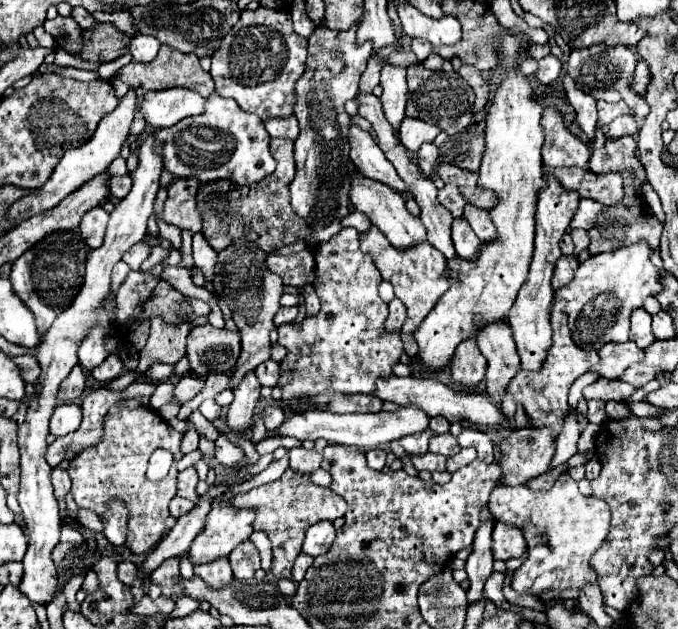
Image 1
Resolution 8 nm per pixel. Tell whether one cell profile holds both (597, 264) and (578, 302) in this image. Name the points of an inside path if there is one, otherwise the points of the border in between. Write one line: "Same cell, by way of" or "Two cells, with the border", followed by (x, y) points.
Same cell, by way of (590, 283)

